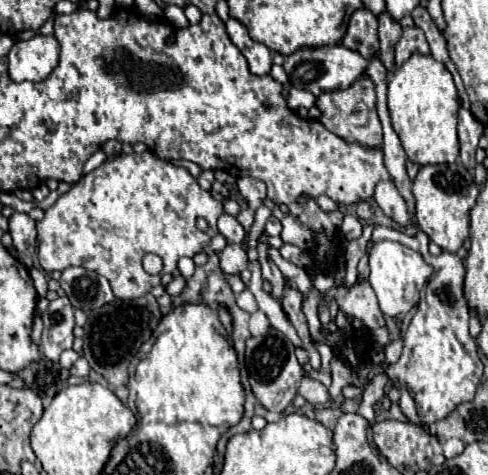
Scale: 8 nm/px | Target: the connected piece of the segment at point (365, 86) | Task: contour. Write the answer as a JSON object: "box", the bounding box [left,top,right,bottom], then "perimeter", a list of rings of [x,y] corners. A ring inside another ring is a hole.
{"box":[317,76,383,146],"perimeter":[[[361,76],[347,90],[335,90],[335,92],[321,94],[317,98],[317,106],[323,112],[321,124],[329,128],[333,134],[345,138],[347,142],[359,142],[363,146],[381,146],[383,132],[381,132],[381,122],[375,110],[375,86],[371,78]]]}

